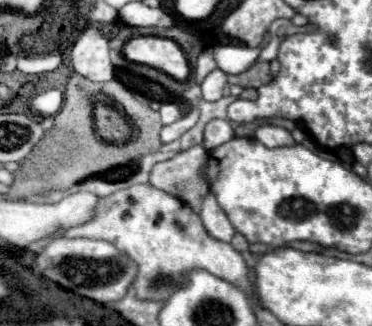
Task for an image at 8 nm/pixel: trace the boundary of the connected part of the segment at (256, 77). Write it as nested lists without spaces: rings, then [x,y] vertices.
[[[257,61],[249,71],[241,73],[241,75],[229,75],[229,83],[231,85],[239,85],[243,89],[247,87],[261,87],[263,83],[269,83],[269,63],[267,61]]]

